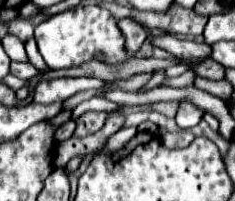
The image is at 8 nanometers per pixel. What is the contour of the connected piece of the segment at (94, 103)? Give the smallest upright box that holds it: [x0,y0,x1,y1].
[72,97,123,120]

